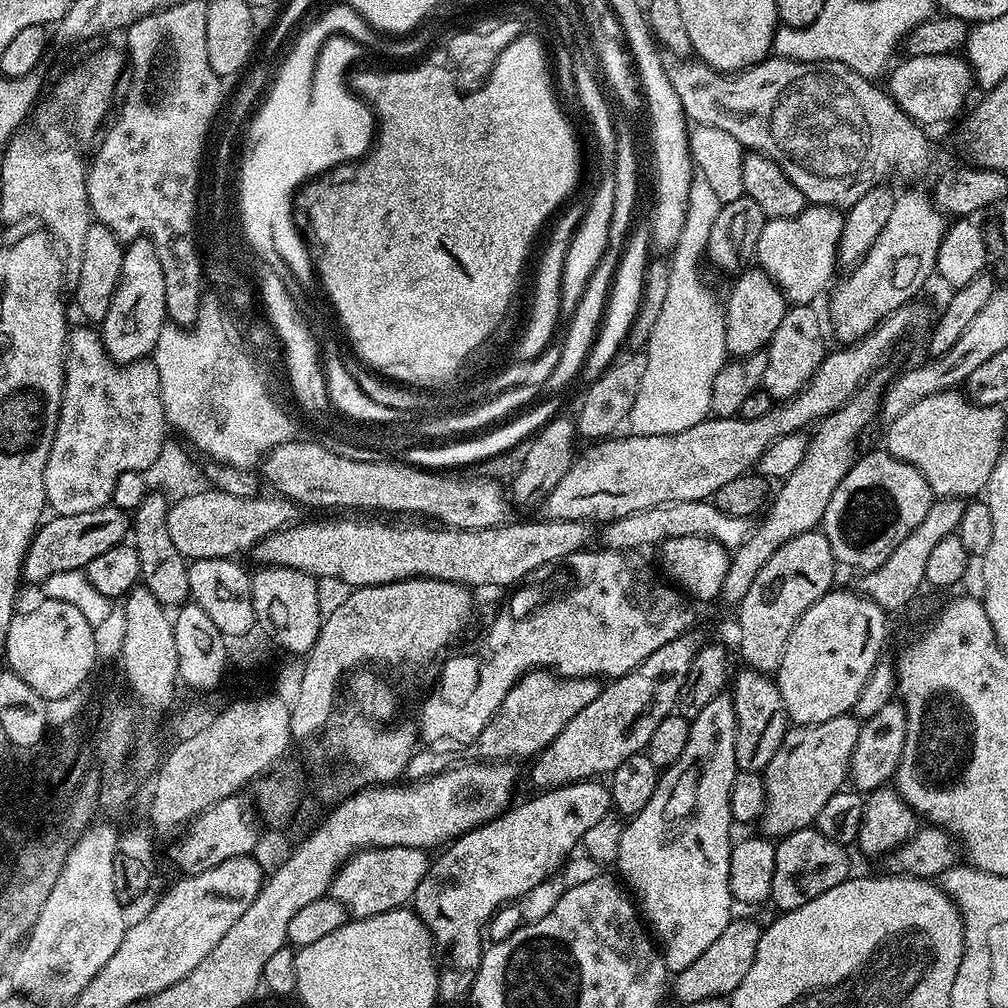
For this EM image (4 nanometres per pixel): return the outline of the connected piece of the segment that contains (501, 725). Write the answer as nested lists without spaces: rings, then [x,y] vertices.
[[[552,670],[526,672],[512,687],[510,694],[506,694],[506,698],[502,698],[502,706],[498,706],[498,710],[490,718],[490,722],[486,722],[486,728],[478,734],[478,738],[474,742],[474,748],[480,755],[477,757],[484,762],[521,762],[520,760],[526,759],[527,756],[535,757],[543,752],[545,746],[568,725],[570,718],[575,718],[581,710],[586,710],[586,706],[590,706],[590,702],[594,702],[594,698],[598,698],[601,687],[601,681],[590,676],[569,678],[558,676]]]

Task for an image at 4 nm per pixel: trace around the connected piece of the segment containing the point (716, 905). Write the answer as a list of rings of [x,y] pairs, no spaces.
[[[724,692],[716,695],[705,709],[698,710],[698,714],[691,717],[690,739],[686,741],[686,750],[682,750],[682,758],[678,758],[678,762],[674,762],[670,767],[660,772],[660,781],[656,783],[656,789],[653,796],[650,797],[650,802],[646,802],[646,806],[642,806],[639,814],[631,817],[625,823],[622,830],[622,843],[618,846],[618,858],[614,861],[615,867],[620,867],[620,872],[624,875],[625,881],[623,880],[623,883],[630,889],[647,927],[654,933],[655,939],[662,949],[664,965],[668,967],[669,973],[672,974],[686,970],[686,966],[690,966],[690,962],[698,962],[698,958],[705,952],[706,946],[711,946],[720,937],[722,930],[726,930],[726,926],[734,919],[734,912],[732,912],[734,901],[730,890],[730,854],[734,843],[734,835],[732,836],[734,821],[730,810],[730,790],[734,786],[734,778],[738,771],[736,755],[734,754],[736,722],[737,714],[734,712],[733,700],[731,695]]]

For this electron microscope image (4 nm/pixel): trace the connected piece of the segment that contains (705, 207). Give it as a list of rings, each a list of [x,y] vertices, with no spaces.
[[[699,174],[693,175],[690,182],[690,202],[686,206],[686,222],[682,225],[682,234],[670,253],[670,283],[666,299],[662,301],[662,310],[658,322],[650,333],[648,347],[644,352],[646,374],[642,374],[642,386],[638,386],[638,398],[630,410],[626,424],[637,436],[650,434],[678,434],[698,426],[698,422],[709,419],[712,411],[710,394],[714,390],[714,378],[726,363],[726,326],[724,325],[725,305],[716,301],[716,296],[704,285],[700,277],[700,259],[705,259],[710,242],[710,230],[720,213],[721,202],[718,194]]]

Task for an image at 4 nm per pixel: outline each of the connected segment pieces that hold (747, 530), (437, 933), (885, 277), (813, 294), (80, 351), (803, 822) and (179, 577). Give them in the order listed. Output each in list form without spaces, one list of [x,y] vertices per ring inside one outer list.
[[[706,499],[650,506],[650,510],[638,510],[634,514],[626,514],[622,518],[609,521],[603,528],[605,530],[599,543],[605,548],[623,552],[648,550],[651,544],[660,546],[668,539],[695,536],[710,538],[724,548],[734,550],[752,537],[754,524],[749,518],[734,518],[730,514],[722,514],[722,510],[718,510],[718,506],[711,499]]]
[[[599,779],[573,780],[571,784],[564,784],[560,788],[550,788],[539,794],[532,794],[529,800],[520,805],[509,807],[507,810],[489,820],[486,824],[479,824],[468,832],[455,837],[443,849],[440,857],[433,859],[428,865],[428,872],[418,882],[414,897],[414,911],[420,921],[426,926],[433,941],[441,949],[452,948],[452,965],[446,967],[440,974],[439,999],[448,1004],[460,1004],[467,1001],[472,994],[472,984],[480,969],[480,959],[484,956],[486,939],[484,927],[492,920],[492,915],[503,904],[532,892],[547,876],[555,877],[563,863],[577,851],[583,841],[586,830],[594,826],[606,815],[613,811],[612,789],[607,783]]]
[[[904,192],[896,196],[894,210],[890,210],[890,219],[882,234],[874,238],[874,246],[870,246],[860,263],[827,297],[832,332],[841,345],[854,344],[873,332],[890,313],[912,302],[908,300],[914,299],[923,290],[928,275],[935,273],[938,246],[946,227],[946,220],[940,217],[941,209],[937,208],[924,192]]]
[[[824,204],[805,206],[794,218],[765,219],[754,260],[780,287],[789,305],[812,304],[829,291],[832,275],[838,272],[836,247],[843,225],[843,215]]]
[[[92,326],[84,327],[88,328],[73,327],[68,338],[68,347],[64,357],[64,389],[62,390],[62,402],[60,403],[60,413],[58,414],[58,426],[54,430],[54,442],[50,446],[50,454],[46,458],[44,499],[47,507],[57,516],[86,514],[90,510],[109,507],[114,494],[114,482],[118,482],[118,477],[127,472],[144,472],[147,470],[158,458],[158,454],[161,453],[166,439],[166,433],[164,433],[166,421],[164,418],[164,407],[162,406],[163,390],[158,380],[158,366],[156,363],[150,358],[145,358],[143,360],[135,360],[133,364],[115,364],[104,348],[104,342],[100,338],[99,331]]]
[[[849,714],[830,718],[830,722],[796,726],[784,735],[778,754],[770,758],[762,773],[766,798],[758,827],[765,837],[783,838],[815,825],[818,810],[822,810],[834,793],[845,787],[860,726],[861,721]]]
[[[150,490],[138,506],[130,520],[130,536],[138,550],[140,563],[140,579],[143,587],[148,588],[154,598],[165,608],[172,610],[183,605],[190,596],[189,561],[176,549],[174,542],[170,542],[170,526],[168,525],[168,509],[170,500],[160,490]]]

